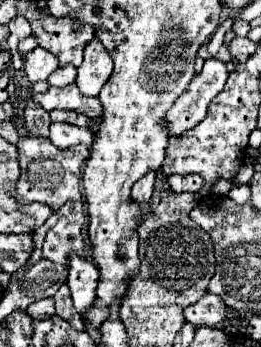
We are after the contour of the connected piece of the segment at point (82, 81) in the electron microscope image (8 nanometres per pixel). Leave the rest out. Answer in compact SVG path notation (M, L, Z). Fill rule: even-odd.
M92 39L84 49L84 61L78 67L76 85L80 93L88 97L98 97L102 85L110 79L112 69L112 57L106 53L104 45L98 39Z

